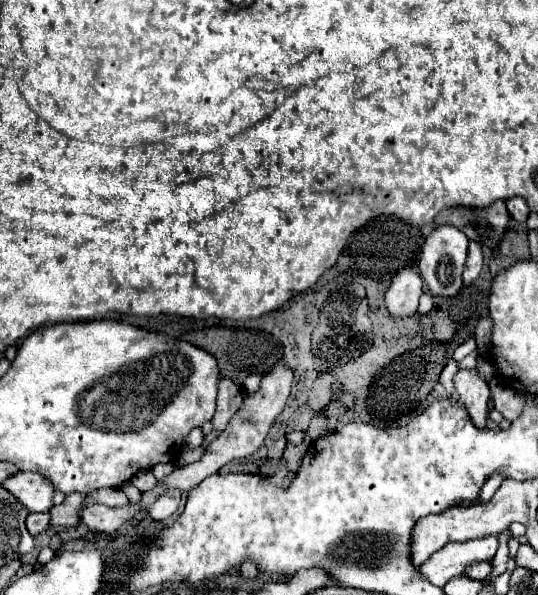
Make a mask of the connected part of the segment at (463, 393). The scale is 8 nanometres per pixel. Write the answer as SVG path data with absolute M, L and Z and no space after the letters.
M460 369L454 377L454 387L458 401L466 407L474 427L484 429L488 421L488 399L490 399L488 383L480 379L480 375L474 369Z

